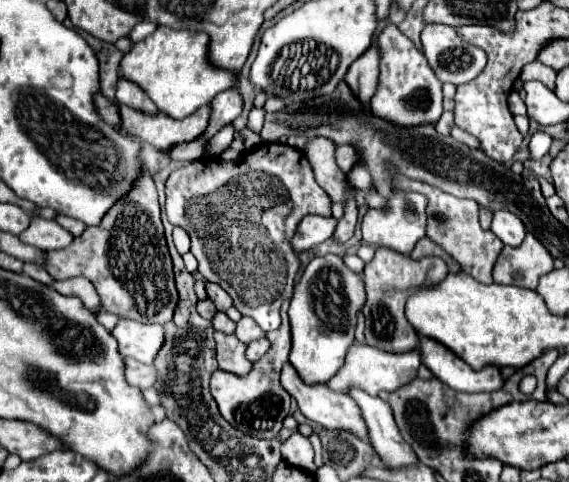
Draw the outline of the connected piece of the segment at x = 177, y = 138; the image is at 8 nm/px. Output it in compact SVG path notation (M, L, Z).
M121 106L121 120L127 134L163 152L171 146L179 146L201 136L209 122L209 106L201 106L197 112L193 112L183 120L173 120L165 114L149 118L149 114L141 114L139 110L129 110L129 106Z

